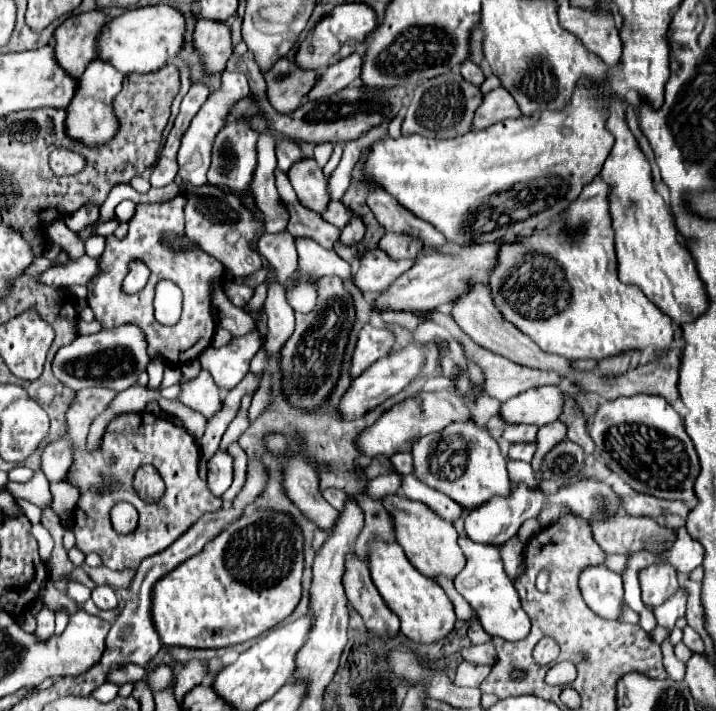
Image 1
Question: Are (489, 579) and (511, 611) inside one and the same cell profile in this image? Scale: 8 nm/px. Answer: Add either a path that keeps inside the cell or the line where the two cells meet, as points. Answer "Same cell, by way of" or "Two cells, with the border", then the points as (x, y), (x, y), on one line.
Same cell, by way of (491, 597)

